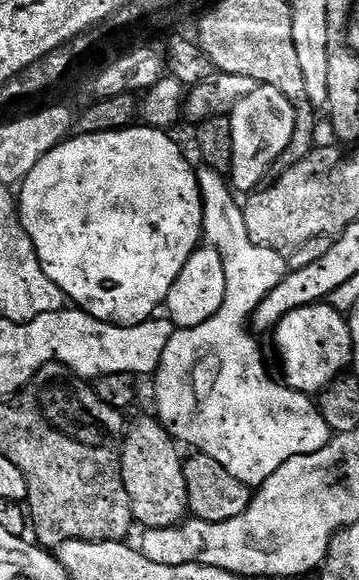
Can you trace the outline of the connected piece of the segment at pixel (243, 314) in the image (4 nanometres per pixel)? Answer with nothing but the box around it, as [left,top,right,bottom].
[154,167,330,471]

